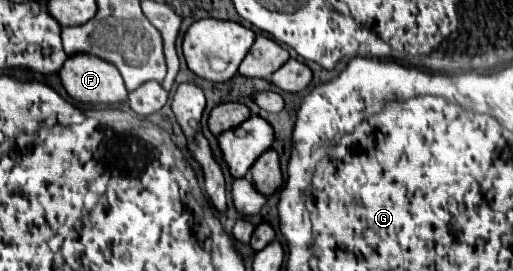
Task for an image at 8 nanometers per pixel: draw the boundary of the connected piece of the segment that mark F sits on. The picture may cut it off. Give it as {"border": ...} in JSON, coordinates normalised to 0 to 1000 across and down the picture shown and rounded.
{"border":[[[154,199],[135,214],[115,280],[123,325],[146,376],[201,391],[248,376],[248,332],[224,244],[185,207]]]}

